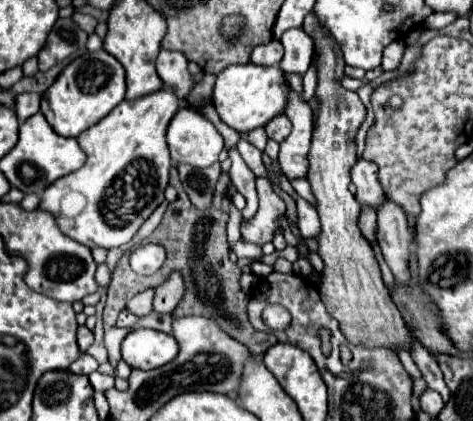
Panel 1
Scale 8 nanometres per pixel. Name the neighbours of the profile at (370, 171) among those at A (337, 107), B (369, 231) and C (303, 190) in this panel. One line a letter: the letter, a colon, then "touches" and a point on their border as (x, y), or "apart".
A: touches (351, 169)
B: touches (369, 208)
C: apart

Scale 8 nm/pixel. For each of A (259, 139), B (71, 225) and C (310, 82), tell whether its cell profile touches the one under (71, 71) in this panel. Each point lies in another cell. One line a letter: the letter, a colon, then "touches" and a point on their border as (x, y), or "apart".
A: apart
B: touches (100, 121)
C: apart

